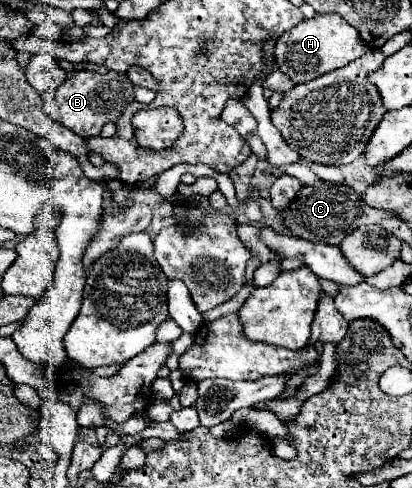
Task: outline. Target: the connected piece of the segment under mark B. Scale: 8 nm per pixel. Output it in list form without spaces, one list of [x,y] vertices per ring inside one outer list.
[[[76,71],[74,77],[68,77],[56,91],[48,91],[42,95],[46,113],[74,131],[78,137],[88,139],[100,135],[106,123],[118,123],[126,105],[134,101],[134,85],[128,77],[114,75],[88,75]]]

